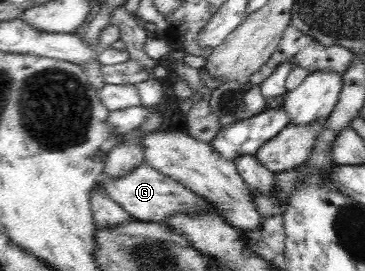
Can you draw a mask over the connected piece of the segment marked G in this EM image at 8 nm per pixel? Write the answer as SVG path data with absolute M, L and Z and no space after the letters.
M146 162L136 170L132 170L126 178L118 178L118 180L110 180L102 178L99 183L106 189L106 193L114 199L128 214L142 221L165 222L172 216L185 214L192 218L196 218L198 214L204 216L218 216L222 222L225 222L224 217L219 216L218 211L212 203L208 203L204 197L194 193L193 190L186 188L181 182L175 181L173 178L160 174L154 170Z

